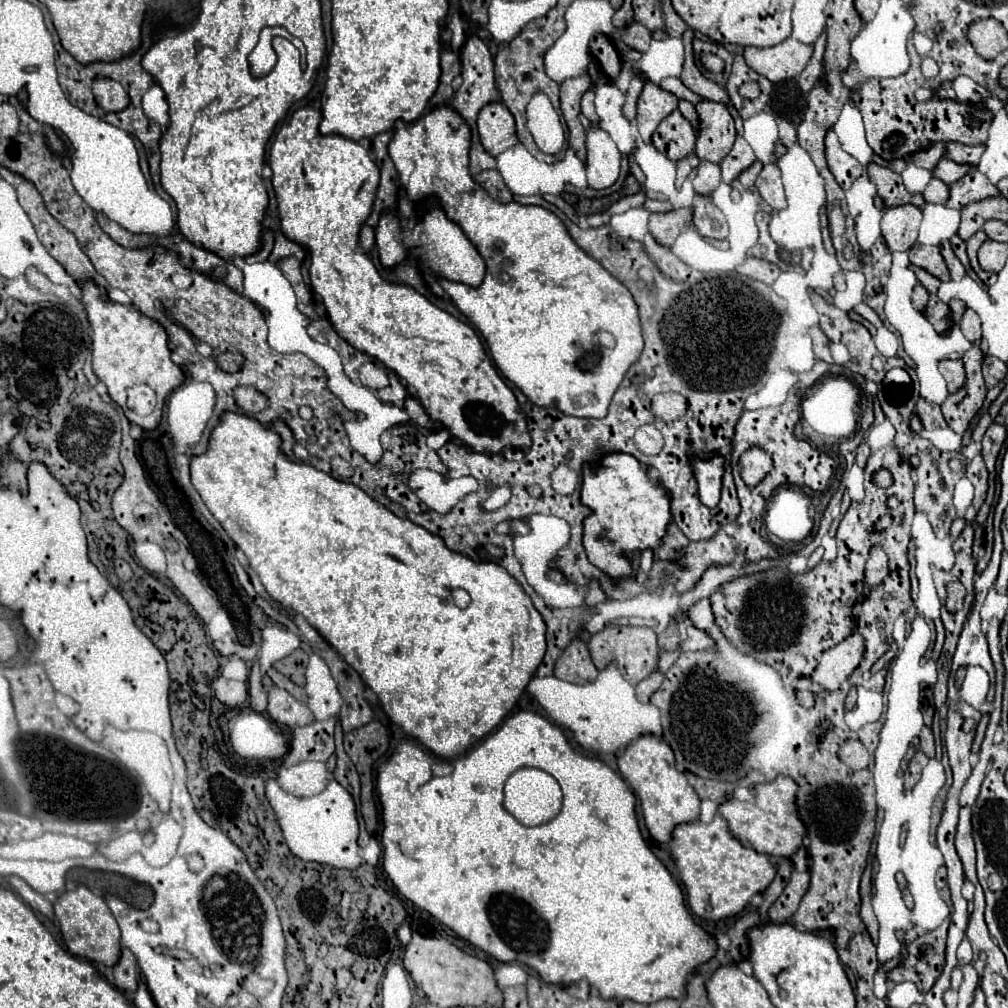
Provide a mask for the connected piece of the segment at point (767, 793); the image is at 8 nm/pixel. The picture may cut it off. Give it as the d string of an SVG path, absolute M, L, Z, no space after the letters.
M778 776L774 782L758 784L756 802L740 802L736 798L720 804L720 814L728 820L732 834L748 848L768 856L792 856L802 848L806 838L806 826L800 820L796 792L798 784L788 776Z

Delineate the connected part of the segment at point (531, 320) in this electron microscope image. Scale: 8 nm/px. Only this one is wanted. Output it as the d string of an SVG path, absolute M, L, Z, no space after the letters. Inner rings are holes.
M448 104L432 108L414 122L398 120L394 126L392 144L388 146L390 158L400 174L400 182L404 184L408 198L420 202L422 198L438 196L438 202L446 210L448 218L460 224L486 262L486 276L478 288L440 280L442 288L450 294L460 312L468 316L468 320L480 330L495 367L504 378L518 386L530 402L542 408L552 404L570 416L604 418L608 408L606 404L610 404L628 368L638 362L644 348L638 304L634 296L620 280L616 280L594 258L582 252L556 214L540 206L524 206L518 202L500 204L498 200L492 200L468 172L468 150L470 128ZM598 332L612 334L616 340L614 348L598 350Z

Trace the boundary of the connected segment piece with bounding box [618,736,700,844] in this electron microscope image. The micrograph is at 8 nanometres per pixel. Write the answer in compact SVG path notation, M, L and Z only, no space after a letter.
M642 736L636 742L632 742L626 748L626 752L620 756L618 768L620 768L620 774L624 776L624 780L638 794L646 828L654 840L668 844L672 840L672 832L676 826L698 820L700 798L692 790L692 786L688 786L684 774L676 772L672 748L666 742L662 742L660 738Z

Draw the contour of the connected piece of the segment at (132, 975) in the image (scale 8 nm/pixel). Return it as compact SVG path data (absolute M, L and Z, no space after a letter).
M122 950L120 962L114 966L114 986L122 992L136 992L138 988L138 972L136 972L136 958L130 950Z

